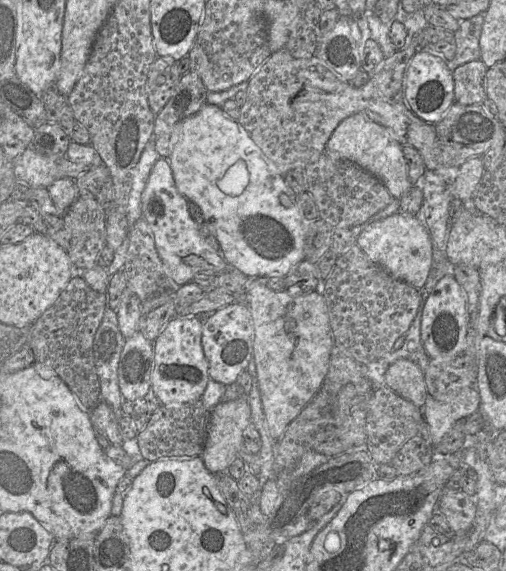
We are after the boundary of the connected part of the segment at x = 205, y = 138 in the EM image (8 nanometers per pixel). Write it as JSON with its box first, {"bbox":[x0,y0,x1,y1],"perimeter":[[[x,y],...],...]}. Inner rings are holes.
{"bbox":[166,103,312,278],"perimeter":[[[204,103],[198,112],[177,124],[175,126],[175,137],[173,137],[173,135],[171,137],[171,150],[166,159],[170,164],[177,191],[184,196],[186,200],[194,202],[200,208],[204,222],[213,232],[219,244],[221,255],[230,266],[234,267],[248,278],[285,277],[300,261],[305,260],[305,238],[308,230],[308,223],[312,221],[308,221],[303,216],[303,213],[296,202],[296,194],[287,185],[276,165],[263,154],[243,126],[239,124],[237,120],[228,117],[221,107]]]}

